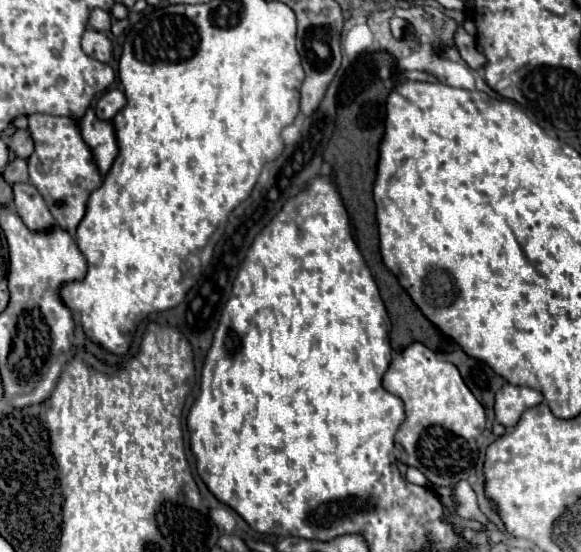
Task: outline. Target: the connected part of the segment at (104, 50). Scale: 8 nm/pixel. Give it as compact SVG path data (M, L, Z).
M88 28L84 32L82 50L88 56L100 60L100 62L108 62L112 58L112 44L110 44L108 36L104 32L98 32L98 30L92 30L92 28Z

